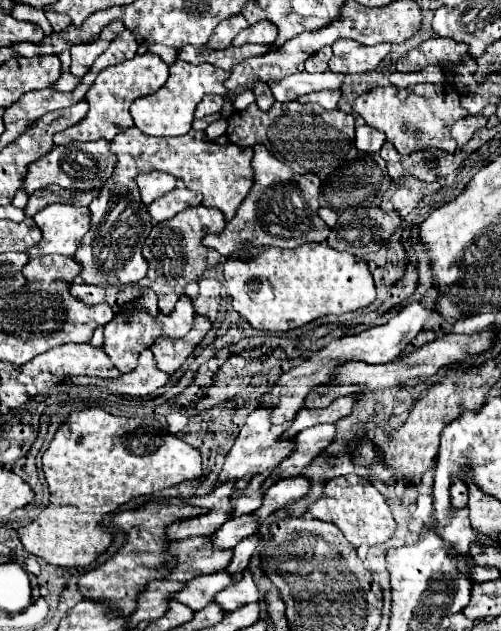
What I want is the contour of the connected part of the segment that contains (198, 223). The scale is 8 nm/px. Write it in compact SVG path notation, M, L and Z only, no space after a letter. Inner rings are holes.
M190 207L188 211L178 213L176 217L156 223L148 235L148 239L144 241L144 259L148 261L148 275L140 281L144 287L152 287L152 291L158 295L158 307L162 313L170 313L178 301L180 295L184 295L184 287L198 279L204 269L216 265L222 255L216 253L210 247L202 245L202 237L206 233L220 233L224 229L226 221L224 215L220 215L220 211L212 209L212 207Z

